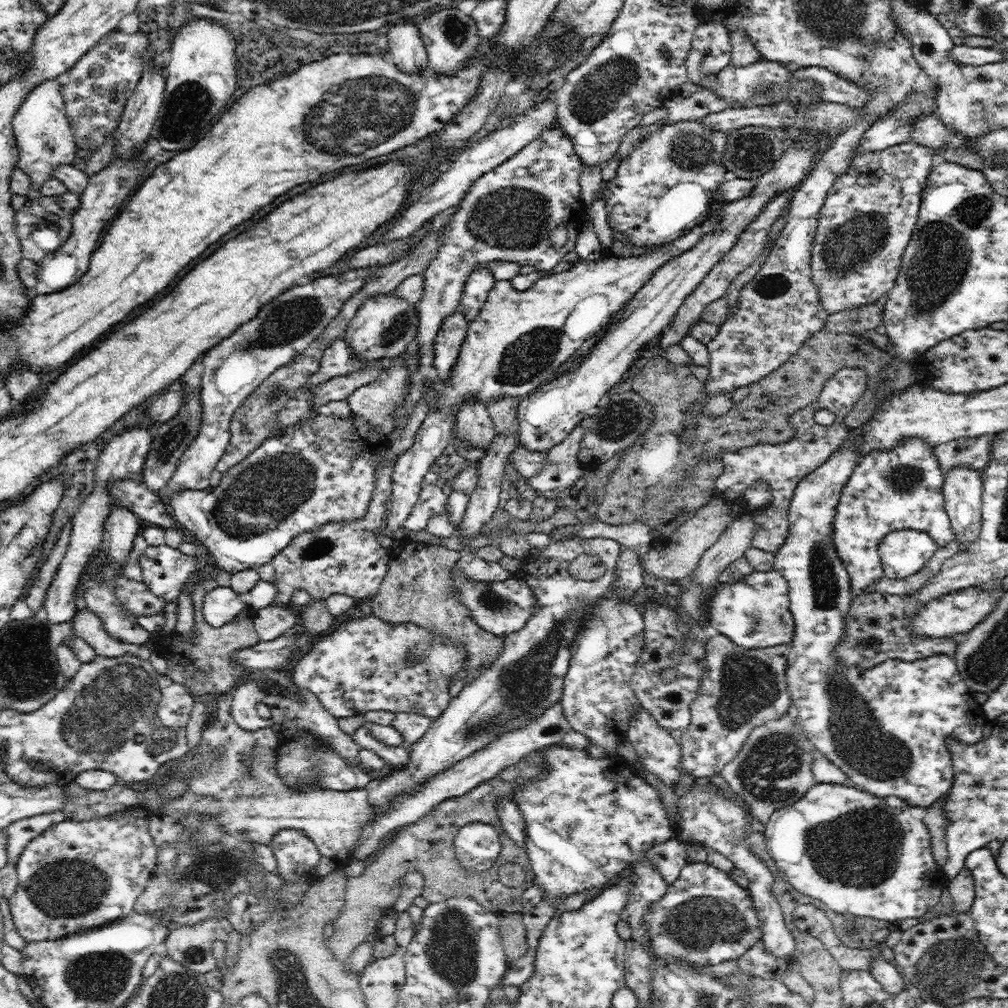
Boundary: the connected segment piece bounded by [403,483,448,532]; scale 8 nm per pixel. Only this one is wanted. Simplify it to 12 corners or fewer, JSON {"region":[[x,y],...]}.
{"region":[[436,483],[421,488],[403,527],[424,530],[432,516],[446,514],[448,496]]}

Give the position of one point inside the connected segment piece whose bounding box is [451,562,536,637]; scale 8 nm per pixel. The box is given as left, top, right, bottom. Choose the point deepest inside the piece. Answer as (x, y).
(500, 607)

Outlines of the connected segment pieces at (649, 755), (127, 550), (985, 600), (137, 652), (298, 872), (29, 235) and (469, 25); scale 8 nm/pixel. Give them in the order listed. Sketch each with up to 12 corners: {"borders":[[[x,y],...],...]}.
{"borders":[[[640,706],[627,729],[644,768],[675,789],[681,746]],[[116,503],[104,526],[106,552],[128,564],[134,539],[144,525]],[[958,589],[913,619],[920,635],[960,638],[990,615],[1002,589]],[[88,607],[71,620],[76,637],[96,655],[149,660],[152,648],[128,644],[104,631],[104,623]],[[298,829],[269,846],[285,884],[321,879],[320,851]],[[77,192],[16,211],[22,256],[39,263],[71,236]],[[455,6],[428,12],[418,27],[428,64],[466,66],[481,41],[476,21]]]}

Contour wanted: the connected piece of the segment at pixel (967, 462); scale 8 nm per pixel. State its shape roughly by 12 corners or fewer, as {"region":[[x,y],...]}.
{"region":[[996,434],[957,438],[932,451],[944,472],[985,470]]}

